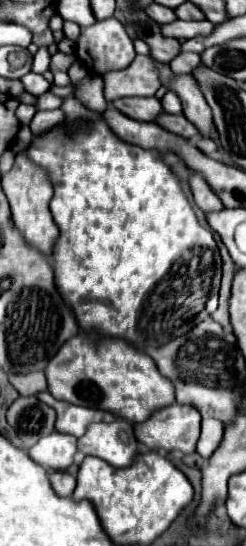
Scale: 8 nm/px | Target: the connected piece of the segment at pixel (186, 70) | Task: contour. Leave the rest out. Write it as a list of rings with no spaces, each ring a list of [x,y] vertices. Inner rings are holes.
[[[181,53],[169,63],[169,66],[174,74],[189,74],[200,64],[199,54]]]

